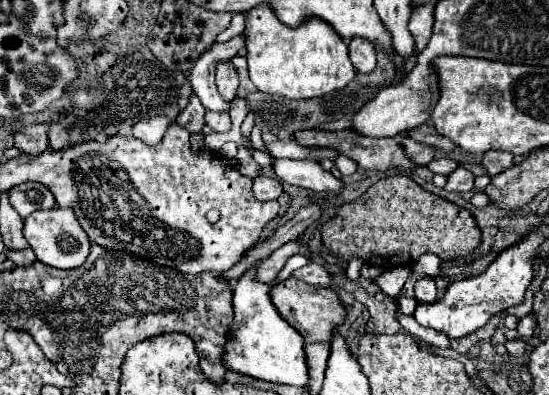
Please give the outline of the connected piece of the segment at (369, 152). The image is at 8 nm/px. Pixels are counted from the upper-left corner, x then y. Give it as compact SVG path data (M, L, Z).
M297 130L293 132L291 140L295 140L301 146L309 146L309 148L331 148L337 150L339 154L345 154L349 158L353 158L359 168L363 170L377 170L377 172L385 172L385 170L413 170L415 164L407 160L407 156L403 154L403 148L399 146L397 140L393 138L363 138L361 134L355 134L353 130L337 130L337 132L323 132L323 130Z

